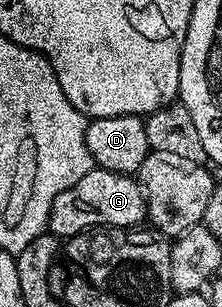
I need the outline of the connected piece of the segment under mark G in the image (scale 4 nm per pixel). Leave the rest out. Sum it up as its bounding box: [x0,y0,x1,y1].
[47,167,147,238]

